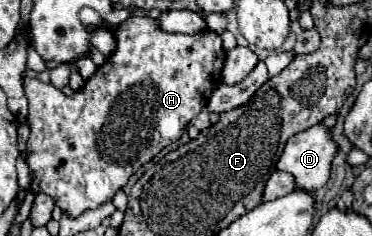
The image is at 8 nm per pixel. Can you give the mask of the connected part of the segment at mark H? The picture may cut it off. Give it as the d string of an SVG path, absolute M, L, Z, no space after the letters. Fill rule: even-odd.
M129 18L117 28L117 48L107 62L87 80L87 84L65 96L53 84L25 78L25 94L31 104L29 168L33 170L33 192L53 194L57 206L69 216L79 216L89 208L99 208L123 188L131 174L155 158L165 146L181 138L187 124L203 110L209 94L221 84L225 50L221 36L213 30L197 34L167 34L153 18Z

